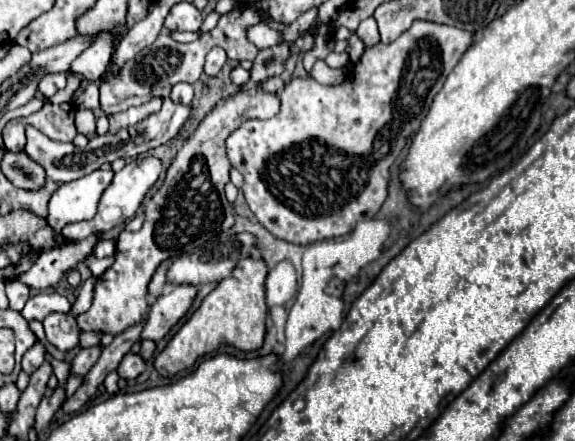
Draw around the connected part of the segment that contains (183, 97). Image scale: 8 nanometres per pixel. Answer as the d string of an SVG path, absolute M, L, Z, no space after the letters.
M180 84L180 86L172 88L170 96L178 104L190 104L192 98L194 98L194 88L192 88L192 84Z

